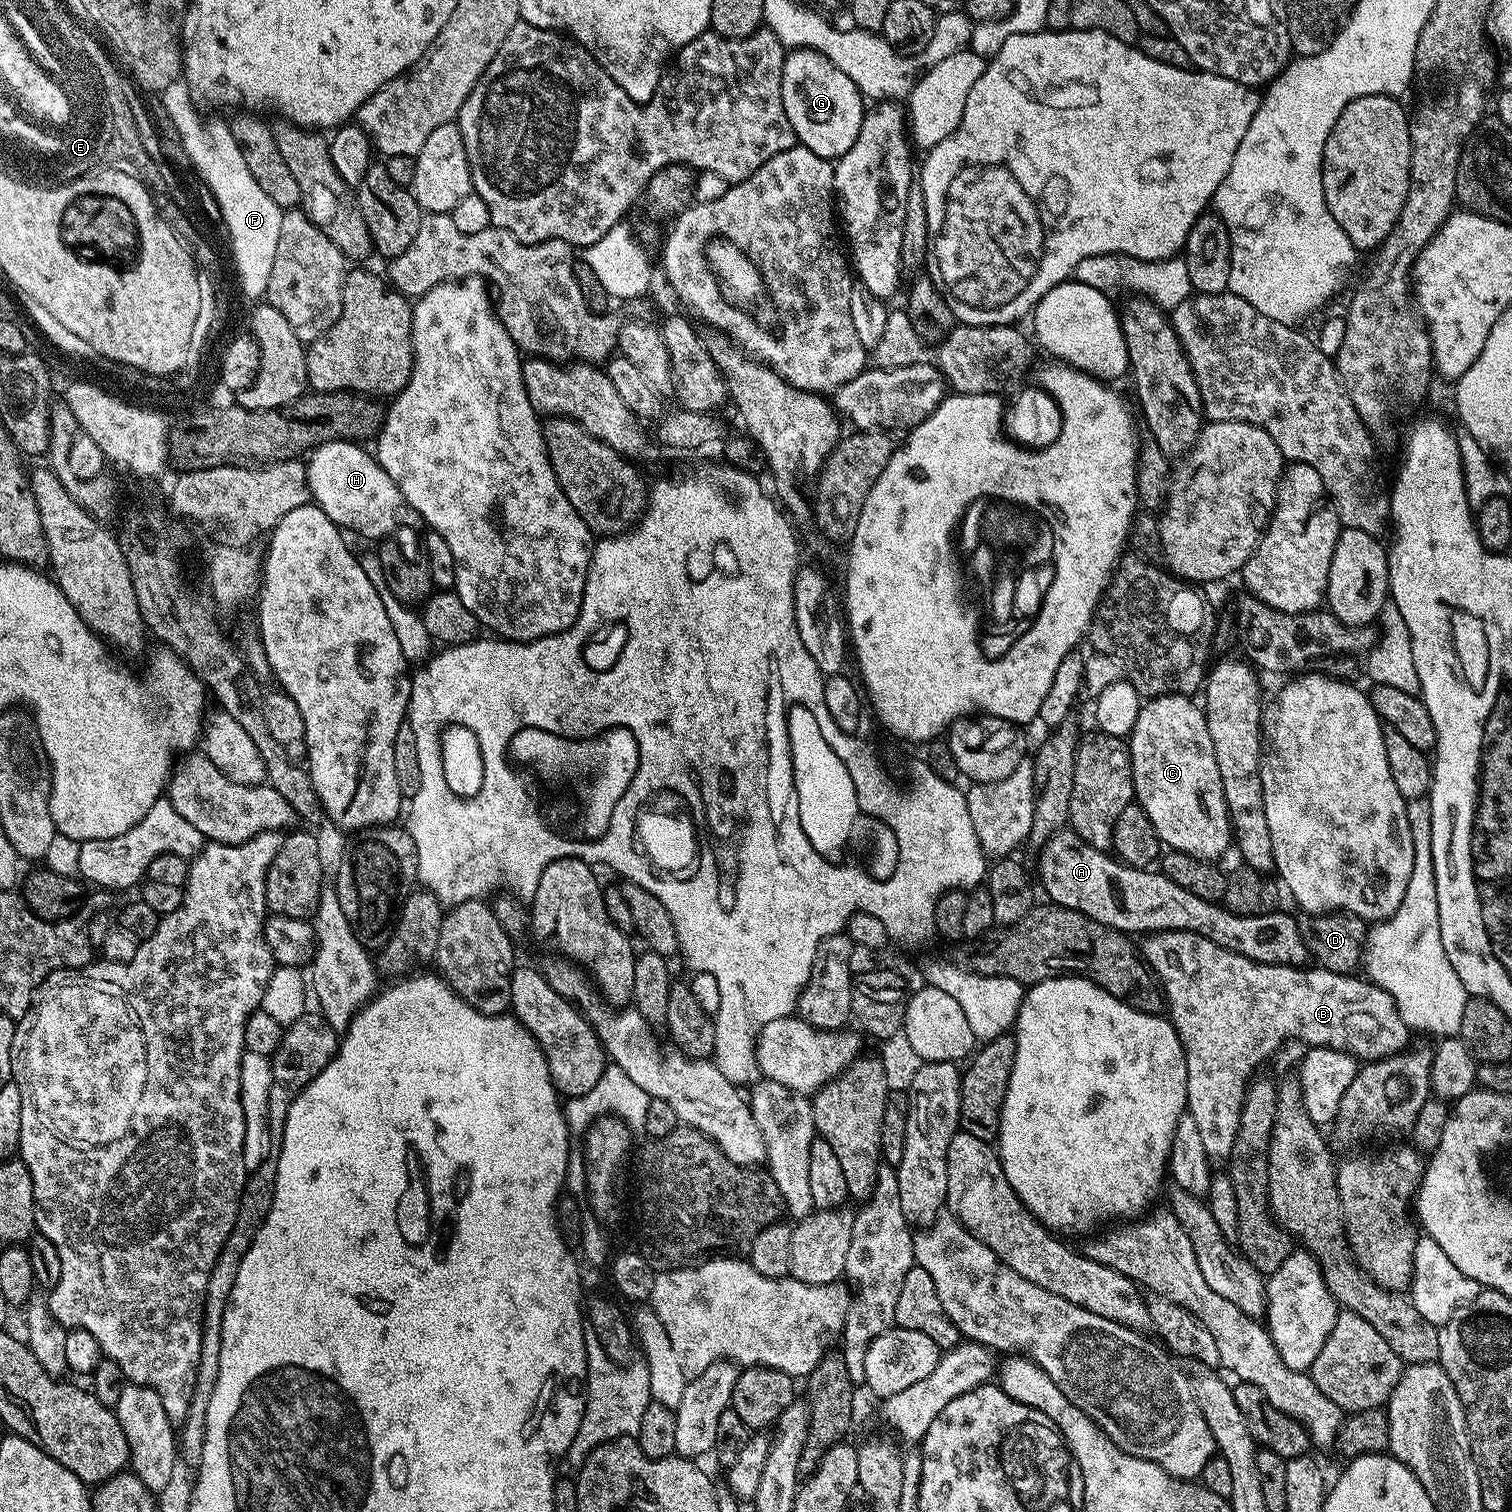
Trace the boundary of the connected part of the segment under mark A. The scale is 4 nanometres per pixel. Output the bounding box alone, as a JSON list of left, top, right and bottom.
[1038,830,1306,968]

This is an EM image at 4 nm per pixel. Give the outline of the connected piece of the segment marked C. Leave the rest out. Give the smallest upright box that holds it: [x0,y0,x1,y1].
[1128,693,1234,860]

